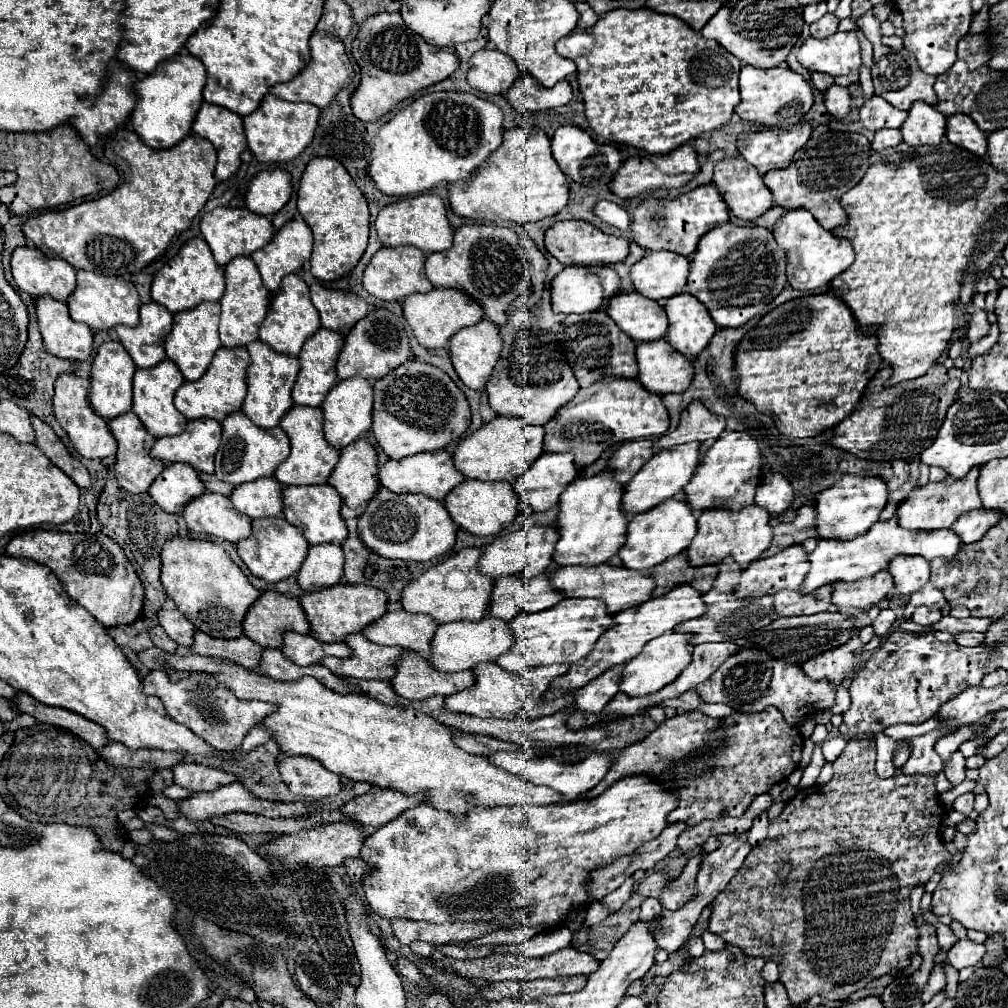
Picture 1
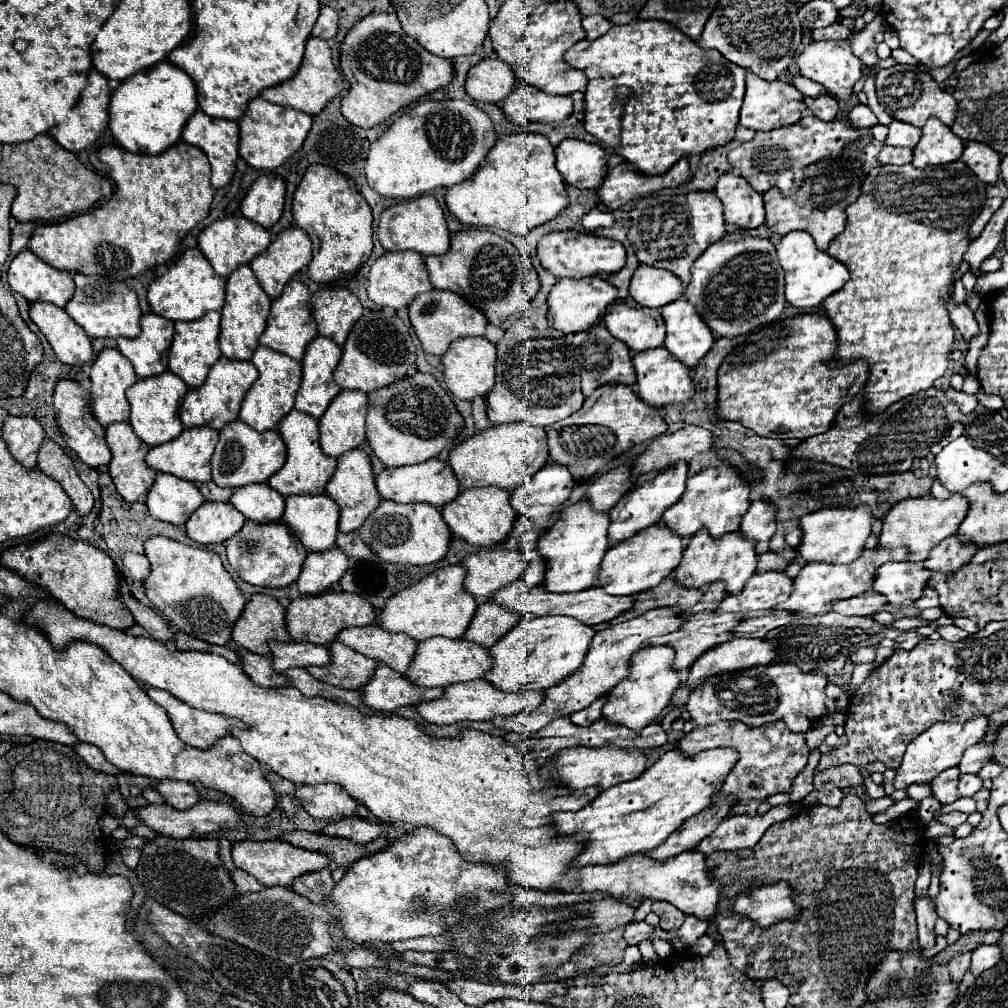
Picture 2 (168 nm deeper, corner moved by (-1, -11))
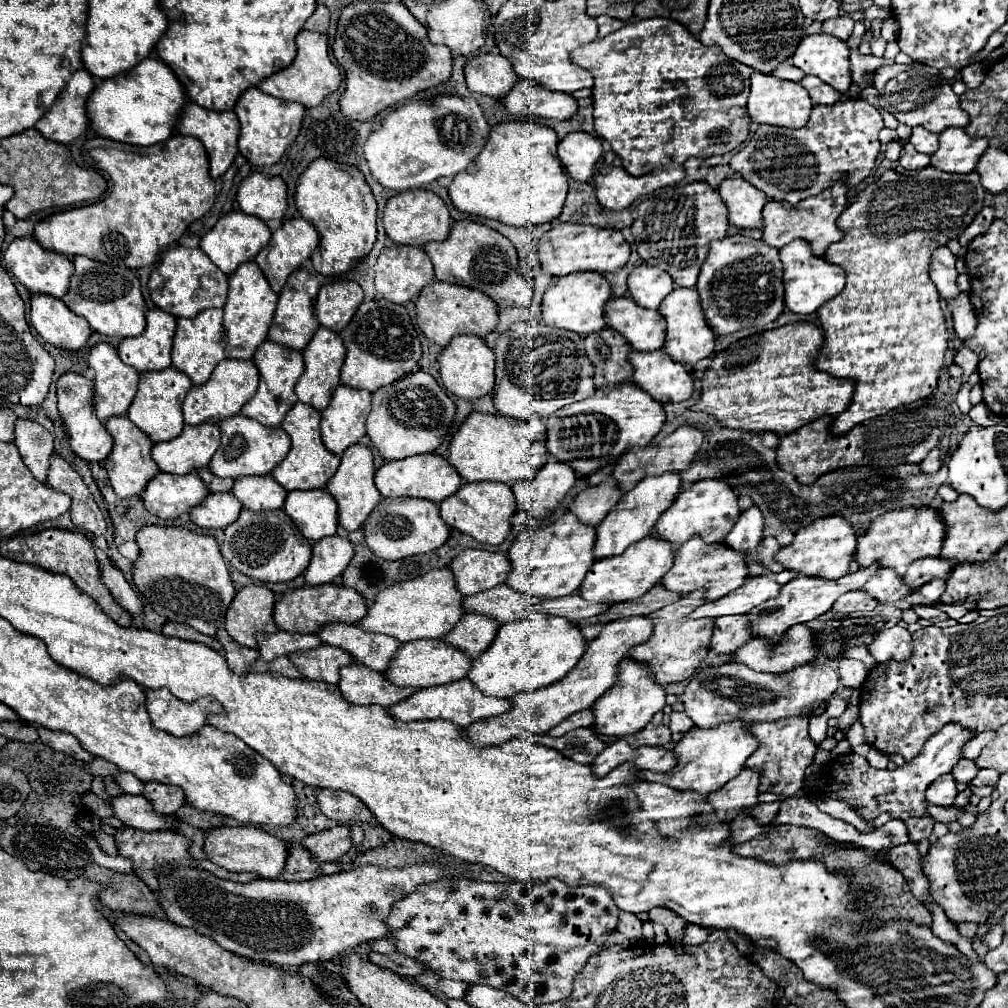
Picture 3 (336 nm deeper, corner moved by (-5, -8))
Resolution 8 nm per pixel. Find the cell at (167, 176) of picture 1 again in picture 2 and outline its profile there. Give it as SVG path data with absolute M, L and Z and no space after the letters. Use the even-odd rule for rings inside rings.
M177 142L169 150L159 156L149 154L133 154L121 146L101 146L97 152L97 160L103 162L111 172L109 176L115 180L115 194L109 202L95 208L93 212L57 222L57 224L41 224L33 230L29 250L33 250L43 262L53 268L67 270L71 274L81 272L85 276L107 276L113 280L129 280L153 266L165 264L187 232L197 226L209 212L213 202L211 188L211 166L201 148L195 148L187 142Z

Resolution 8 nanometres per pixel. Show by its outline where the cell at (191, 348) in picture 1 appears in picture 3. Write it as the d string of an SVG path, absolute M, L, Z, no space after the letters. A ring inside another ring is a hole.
M205 309L191 319L177 319L177 331L171 347L173 367L185 373L193 385L205 383L219 361L225 359L223 353L223 309Z

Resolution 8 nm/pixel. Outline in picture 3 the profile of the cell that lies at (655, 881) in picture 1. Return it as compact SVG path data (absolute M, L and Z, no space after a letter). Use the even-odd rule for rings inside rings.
M453 877L453 879L439 879L433 883L419 885L413 893L405 895L401 901L397 901L397 905L391 907L391 913L385 919L385 923L389 927L391 939L395 941L395 949L399 953L403 953L405 957L415 959L417 963L425 965L439 977L489 985L489 987L501 989L505 993L511 993L513 997L517 997L519 1001L523 1001L527 1005L543 1005L543 1003L563 1001L573 993L575 975L585 967L587 959L605 945L607 937L615 931L617 917L619 917L619 909L617 909L617 905L613 905L613 899L609 897L609 893L603 887L569 887L559 879L549 879L545 883L539 883L533 879L531 881L511 881L511 883L485 883L485 881L475 881L475 879L467 879L467 877Z

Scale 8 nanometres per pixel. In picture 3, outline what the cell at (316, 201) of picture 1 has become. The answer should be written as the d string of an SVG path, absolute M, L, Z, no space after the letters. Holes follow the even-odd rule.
M315 159L299 177L295 205L319 233L321 243L311 255L317 273L326 276L343 274L355 267L377 239L377 201L357 167L339 165L331 159Z

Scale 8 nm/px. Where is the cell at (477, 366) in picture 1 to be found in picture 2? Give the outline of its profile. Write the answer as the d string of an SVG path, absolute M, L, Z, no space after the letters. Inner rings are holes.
M459 338L443 354L445 364L445 384L461 400L473 400L477 396L487 396L495 382L495 358L497 348L487 338Z

